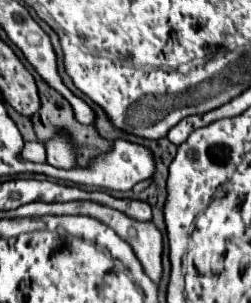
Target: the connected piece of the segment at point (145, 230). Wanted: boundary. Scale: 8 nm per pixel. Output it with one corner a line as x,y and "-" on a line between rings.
84,201
84,205
76,205
76,215
90,215
90,217
102,221
104,225
112,227
134,249
138,261
144,267
144,273
154,283
160,283
162,271
164,271
162,269
164,243
162,243
162,235
154,223
136,221
136,219
124,215
122,211
116,211
116,209
110,209
100,203
92,203
92,201

